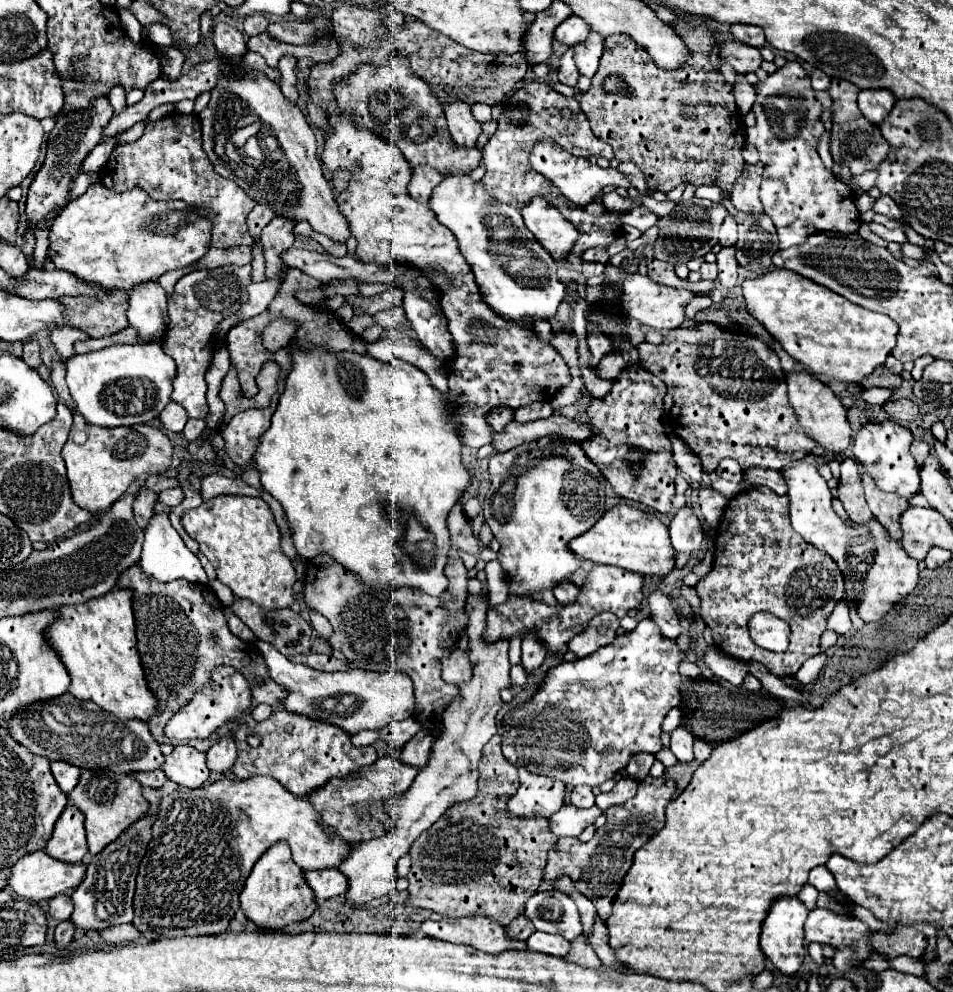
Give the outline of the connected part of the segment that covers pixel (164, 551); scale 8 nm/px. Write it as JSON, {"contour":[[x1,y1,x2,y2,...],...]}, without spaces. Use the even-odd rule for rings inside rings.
{"contour":[[169,511,155,513,151,517,149,525,145,527,145,541,143,541,143,553,141,553,139,565,143,567,145,573,149,573,151,577,155,577,161,583,167,583,167,581,173,581,173,579,193,581,193,573,195,573,197,583,207,583,207,575,205,575,199,559,185,547,181,535,173,529,173,525,169,521]]}

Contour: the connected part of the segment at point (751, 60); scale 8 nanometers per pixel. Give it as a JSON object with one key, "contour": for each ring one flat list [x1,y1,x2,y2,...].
{"contour":[[725,41,721,45,721,57,737,71,737,73,749,73,757,71,761,67,761,53,753,47,741,45,737,41]]}

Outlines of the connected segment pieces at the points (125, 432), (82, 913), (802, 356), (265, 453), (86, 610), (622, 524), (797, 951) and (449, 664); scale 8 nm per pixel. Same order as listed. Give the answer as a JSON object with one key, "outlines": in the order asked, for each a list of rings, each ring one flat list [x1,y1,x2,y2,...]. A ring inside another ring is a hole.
{"outlines":[[[53,359,51,383,57,397,73,413,73,427,63,447,63,459,67,467,67,481,69,481,71,497,81,509,91,511,93,515,105,513,127,491,127,487,133,481,137,481,139,477,145,477,145,473,157,475,169,469,173,447,161,429,155,429,151,425,113,427,113,429,89,425,77,411,73,411,75,403,65,385,65,363,59,359],[77,439,83,439,83,441,77,441]],[[157,815,143,817,143,821,137,821,137,825,133,825,129,833,125,833,125,837,119,837,117,841,113,841,113,845,107,845,103,853,91,857,83,883,73,891,75,911,71,913,69,919,77,929,103,931,107,927,133,921,135,877,139,863,145,855,147,843,151,841,151,825,155,819]],[[769,269,759,277,745,279,741,287,743,287,743,299,745,299,747,311,769,331,769,335,773,335,781,343,781,347,795,361,809,367,811,373,817,373,817,375,829,373,843,381,859,383,865,377,869,377,875,367,885,363,887,355,891,353,897,341,897,323,893,323,891,317,859,309,851,301,843,301,843,297,839,297,831,289,825,289,793,271]],[[297,339,293,343,291,351,291,371,285,379,285,391,279,395,279,405,271,417,269,429,259,437,259,445,253,453,253,465,261,473,261,485,267,493,271,493,281,505,287,515,289,527,293,529,293,543,303,559,313,559,321,553,329,553,337,557,341,565,345,565,351,573,357,573,367,585,373,585,375,589,387,589,387,587,415,587,429,595,441,595,447,589,447,577,443,575,443,567,447,561,447,553,451,549,449,541,449,529,447,529,447,515,449,509,457,503,457,499,463,495,465,489,469,489,471,479,461,463,461,441,457,437,457,425,453,425,453,405,449,405,447,395,441,395,429,381,429,377,417,369,411,363,405,361,379,361,371,355,359,355,353,351,323,351,321,347,315,347,307,339],[397,519,415,519,421,529,425,529,431,537,429,543,407,543,405,533,407,525,405,521]],[[115,587,113,593,107,593,97,601,61,607,59,619,47,629,45,637,57,649,73,679,73,686,68,690,73,697,93,701,123,721,139,719,147,723,163,709,147,685,137,653,129,589]],[[617,503,609,511,605,511,605,515,589,531,585,531,583,535,579,535,573,541,569,541,569,549,575,555,579,555,583,559,589,559,593,563,615,565,615,567,623,567,627,571,641,573,641,575,667,575,675,567,675,549,671,547,667,527,655,515,639,511,639,509,635,509,635,507,627,505,627,503]],[[783,897,777,899,775,905,771,905,771,911,763,923,763,933,761,933,761,951,765,957,773,963,773,967,781,975,795,975,805,959,805,935,803,935,803,925,807,917,807,907,797,899,797,897]],[[453,647,451,655,445,661,441,661,441,665,443,665,443,673,441,673,443,681,453,683,453,685,469,681,473,673,473,665,467,659,467,651,461,651,457,647]]]}

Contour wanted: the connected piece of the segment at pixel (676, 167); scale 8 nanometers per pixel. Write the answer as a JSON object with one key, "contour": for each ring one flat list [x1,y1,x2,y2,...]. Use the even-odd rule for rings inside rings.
{"contour":[[677,17,669,25,684,40,691,53,691,59,685,63,685,67,673,71,675,81,669,77,669,73,661,73,661,69,655,65,651,55,641,45,635,45,631,37,609,35,605,37,605,51,601,55,599,69,591,79,591,89,579,97,581,111,589,119,591,131,595,133,595,137,599,137,601,141,607,141,613,147,617,161,621,163,633,161,643,171,647,189,667,193,681,183,691,183,695,187,717,185,721,191,731,191,735,179,741,175,745,165,745,159,741,155,745,145,745,125,743,125,741,113,735,107,733,91,729,89,727,83,721,83,723,75,709,61,709,53,715,43,713,31,703,21,695,21,687,17],[611,71,621,73,625,81,633,85,633,101,621,101,621,97,605,97,605,93,601,93,601,81,605,81,605,77,609,77],[693,107,699,111,699,115,689,121,682,115,682,110]]}

